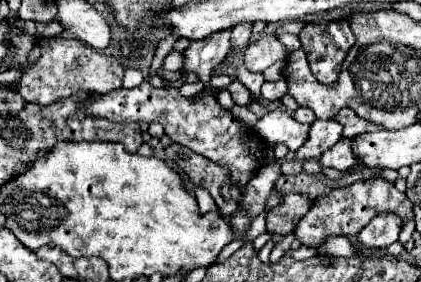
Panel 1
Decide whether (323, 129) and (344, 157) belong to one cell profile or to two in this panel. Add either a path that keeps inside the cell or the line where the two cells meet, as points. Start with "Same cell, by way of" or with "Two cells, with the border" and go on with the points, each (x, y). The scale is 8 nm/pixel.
Two cells, with the border (319, 160), (320, 156), (322, 156), (322, 154), (326, 152), (326, 150), (333, 148), (338, 143), (338, 140), (340, 140), (340, 138), (343, 137)

